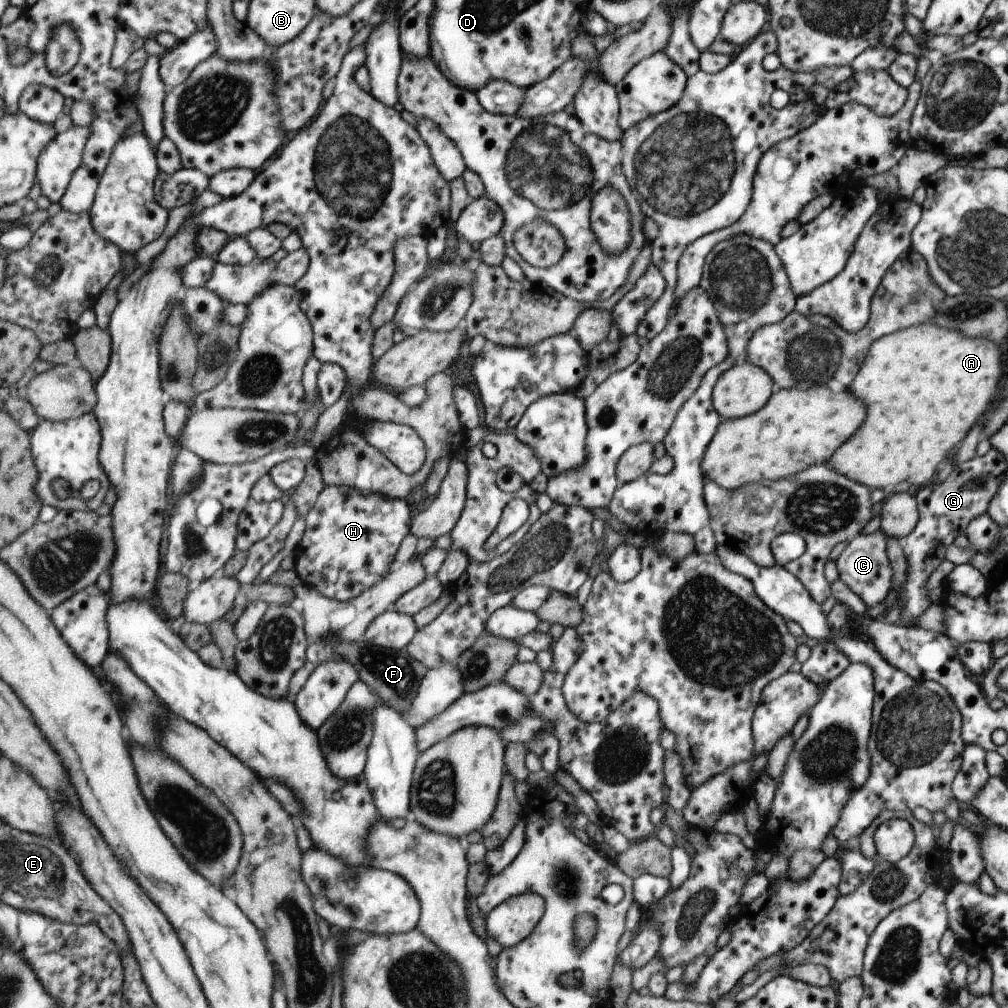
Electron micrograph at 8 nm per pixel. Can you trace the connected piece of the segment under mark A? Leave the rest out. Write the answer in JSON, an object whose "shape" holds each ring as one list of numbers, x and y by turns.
{"shape":[[932,322,921,323,910,326,905,330,895,331,883,337,879,337,870,345,870,350,866,354,865,360,862,361,861,368,854,378,851,385,847,389,855,396,855,398,863,398,863,402,867,402,867,406,871,406,871,418,867,418,867,422,863,422,863,430,854,433,855,438,848,438,831,457,831,466,837,474,846,475,847,478,862,483,866,487,889,490,899,482,909,482,911,489,915,490,924,487,925,484,931,482,935,468,939,464,941,458,945,458,945,454,959,444,959,440,965,436,965,432,969,430,969,426,985,412,987,404,995,398,995,390,997,390,997,378,999,378,999,346,997,343,987,340,987,338,967,338,965,334,959,334,959,330,949,330,947,328,935,326]]}

